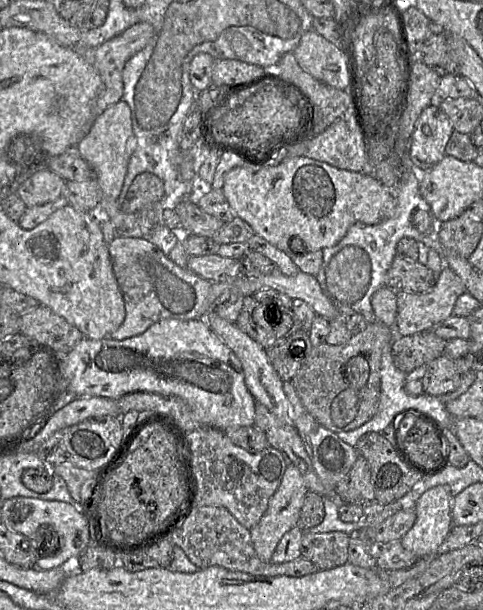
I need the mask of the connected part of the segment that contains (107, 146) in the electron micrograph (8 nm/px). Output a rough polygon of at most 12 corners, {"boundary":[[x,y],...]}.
{"boundary":[[123,100],[98,116],[77,145],[103,192],[101,222],[118,232],[135,216],[118,199],[136,150]]}

